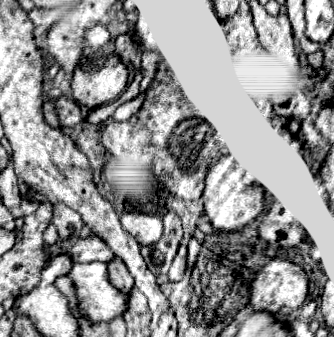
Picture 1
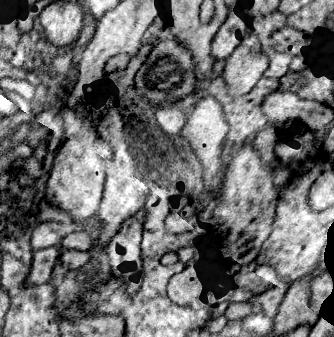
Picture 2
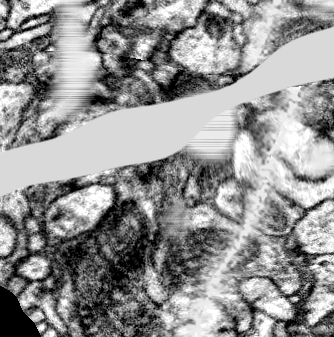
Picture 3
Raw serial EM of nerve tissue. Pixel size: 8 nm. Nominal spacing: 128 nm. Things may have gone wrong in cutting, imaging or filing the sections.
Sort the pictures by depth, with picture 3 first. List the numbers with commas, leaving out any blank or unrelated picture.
3, 2, 1

